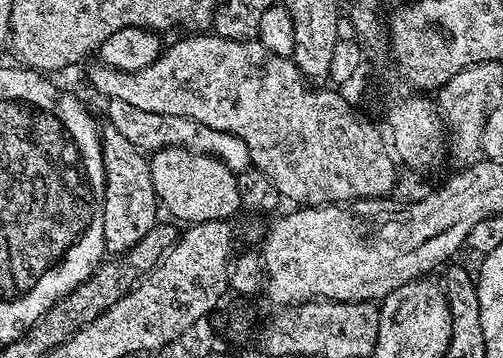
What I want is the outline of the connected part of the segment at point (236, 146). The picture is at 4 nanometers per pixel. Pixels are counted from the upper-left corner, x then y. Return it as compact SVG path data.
M108 100L107 123L118 130L134 146L145 154L160 151L162 148L185 148L191 152L200 152L204 156L213 156L215 160L221 160L233 174L244 172L250 168L252 159L250 150L242 138L238 138L229 132L214 130L210 126L202 126L202 122L194 122L190 118L181 116L167 116L166 114L150 114L146 110L137 110L127 102Z

